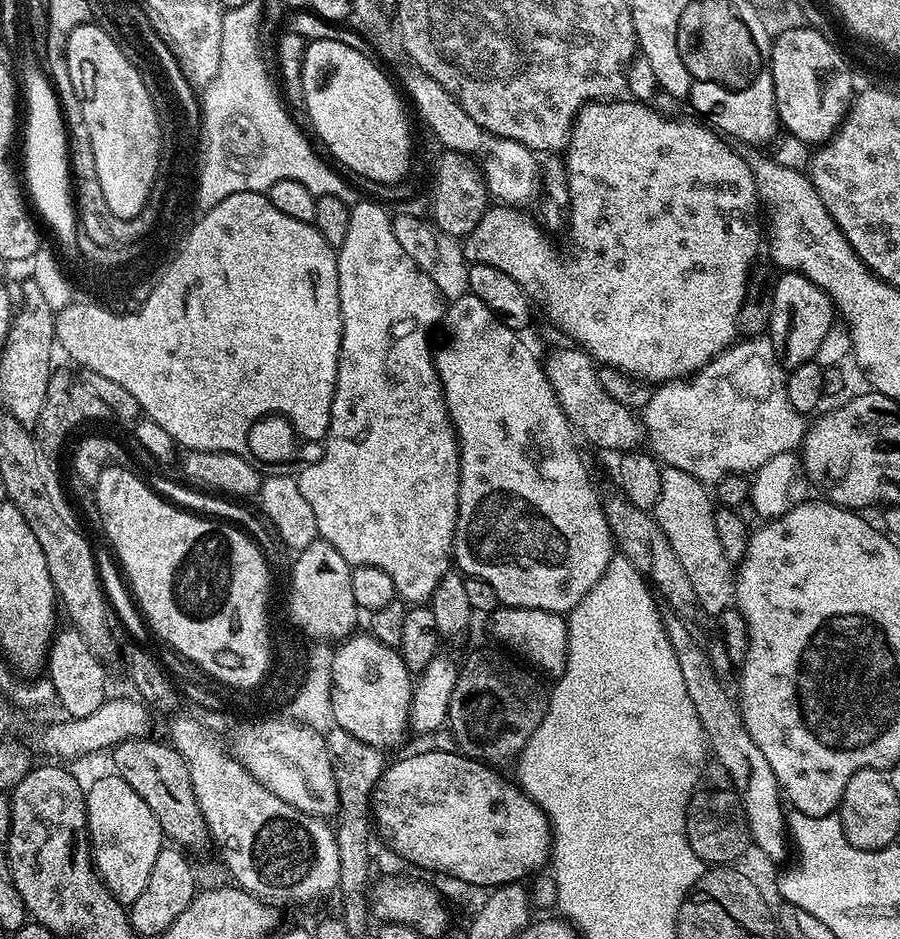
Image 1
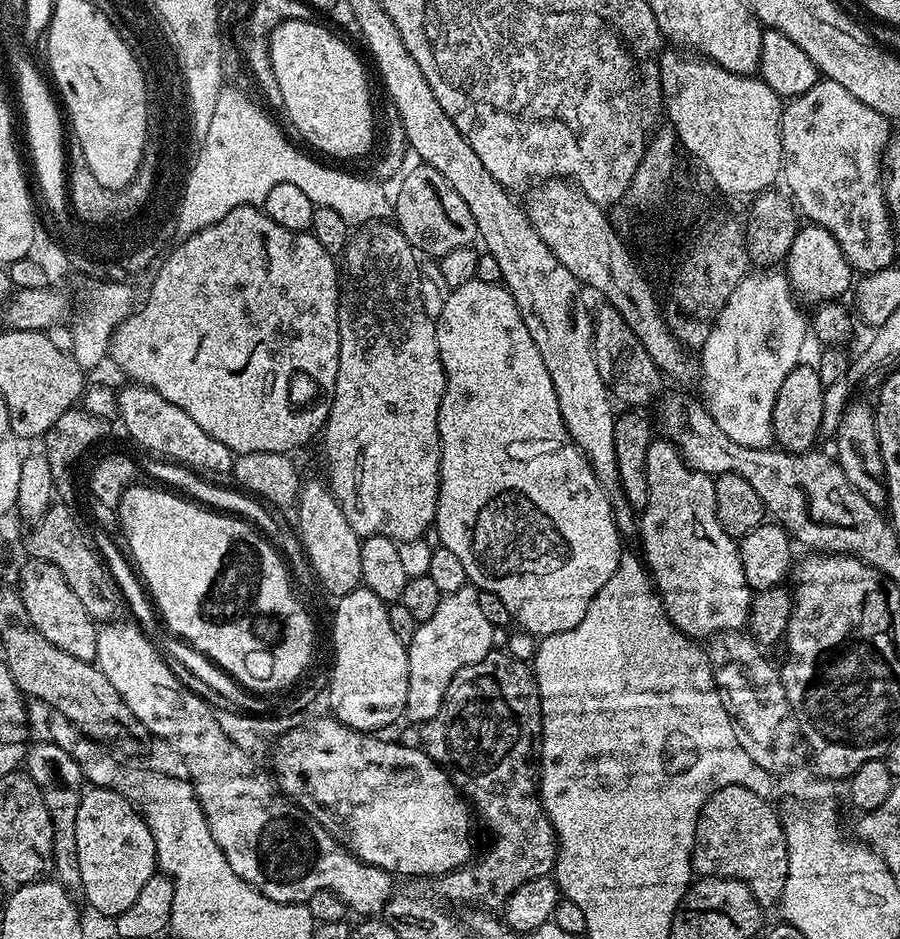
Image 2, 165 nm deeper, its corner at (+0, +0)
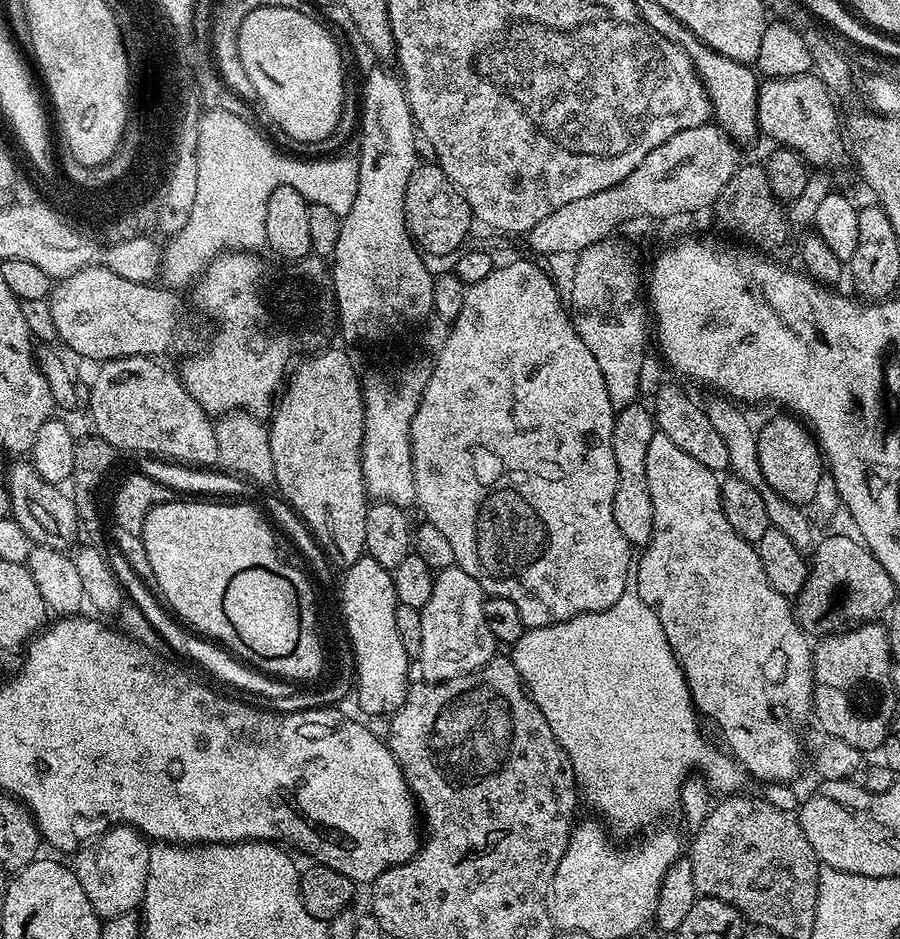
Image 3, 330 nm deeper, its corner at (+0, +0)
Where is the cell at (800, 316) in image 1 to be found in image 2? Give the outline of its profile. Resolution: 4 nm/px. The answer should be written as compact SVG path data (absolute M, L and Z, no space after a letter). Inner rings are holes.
M811 222L805 223L797 231L788 251L786 275L795 299L805 305L812 304L811 306L819 306L825 302L835 301L837 298L844 298L840 296L846 295L847 292L849 295L854 284L854 269L842 254L842 246L838 246L834 234Z

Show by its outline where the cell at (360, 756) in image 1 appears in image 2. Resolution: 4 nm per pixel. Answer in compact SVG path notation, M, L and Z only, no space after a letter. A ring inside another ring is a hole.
M467 584L456 591L445 593L430 619L417 625L414 638L406 646L407 700L405 719L423 724L441 710L446 690L458 670L468 665L480 664L495 647L496 629L483 616L479 608L479 589Z

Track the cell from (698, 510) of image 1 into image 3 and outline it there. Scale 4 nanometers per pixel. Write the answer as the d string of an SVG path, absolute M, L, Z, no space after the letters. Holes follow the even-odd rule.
M658 430L654 434L654 438L650 438L650 446L646 450L646 482L650 482L650 502L654 502L654 532L650 538L650 542L643 545L641 552L644 553L642 553L641 556L639 553L638 559L635 561L634 590L640 595L642 602L646 602L646 606L650 606L654 610L654 614L658 614L658 622L662 622L662 630L666 630L666 638L670 642L670 646L678 658L681 670L684 672L684 677L688 683L688 689L692 695L692 705L696 707L697 713L699 713L705 721L708 719L709 722L712 723L718 731L720 731L721 741L719 740L719 743L723 745L728 755L744 769L745 773L747 773L751 779L753 776L754 779L764 780L763 782L767 782L768 784L788 784L789 782L792 782L792 779L794 779L796 775L799 774L800 763L802 763L803 760L805 763L806 760L806 744L805 741L804 744L800 741L799 732L800 719L802 719L804 715L809 715L809 713L812 712L812 653L814 648L811 643L808 645L808 640L810 641L809 633L805 632L796 620L796 614L793 605L790 603L789 597L778 594L778 590L774 590L774 586L770 586L770 582L766 578L766 570L762 570L762 562L758 558L755 547L753 547L749 541L741 538L741 536L739 536L734 530L734 526L730 526L730 522L726 522L726 514L722 510L722 502L720 501L720 481L721 477L717 475L715 471L707 469L706 466L702 466L702 463L698 462L697 459L686 454L686 452L683 451L681 447L677 446L676 443L673 443L671 438L668 438L666 434Z

